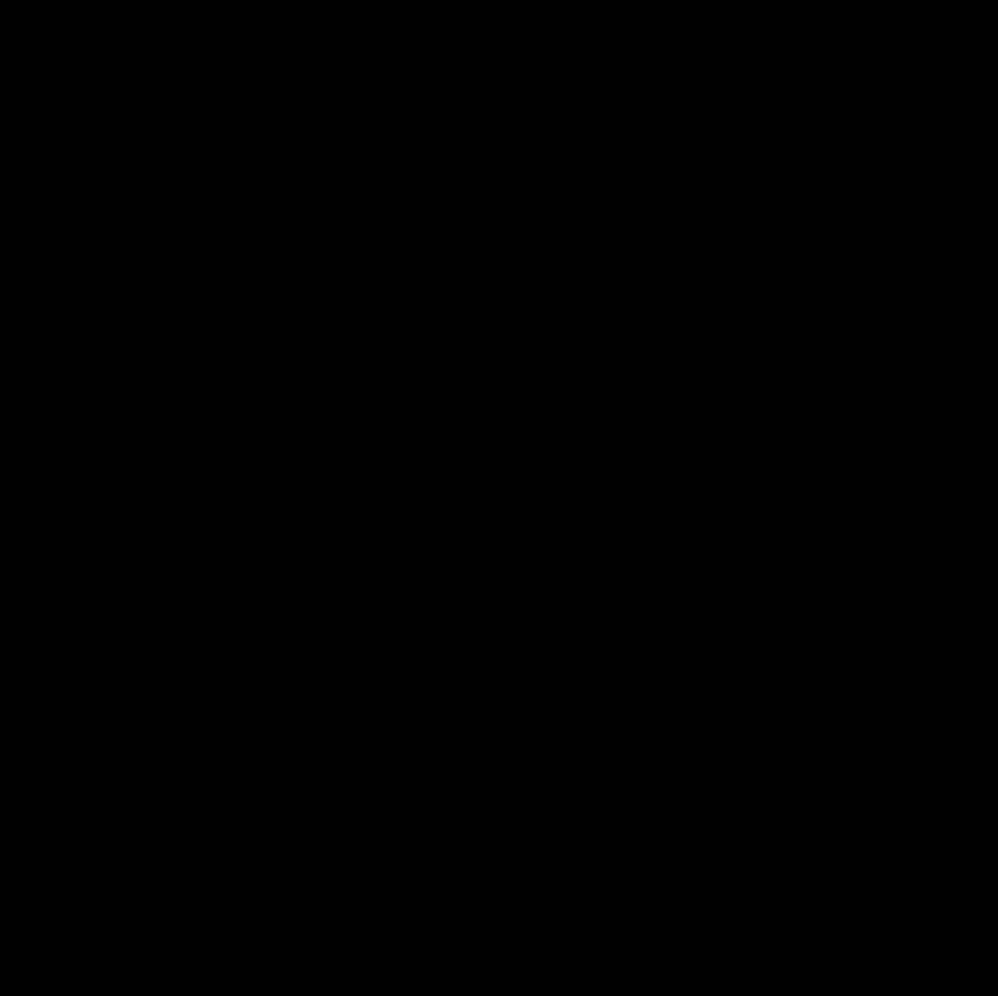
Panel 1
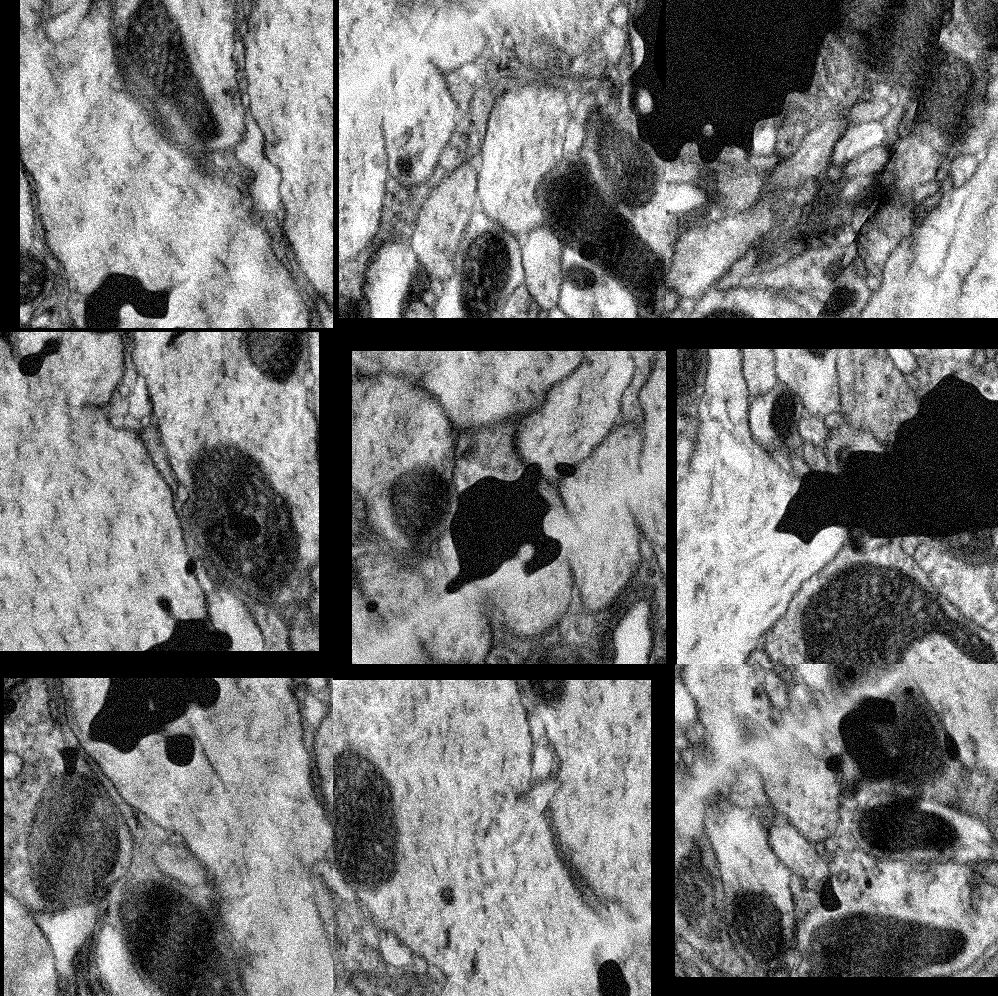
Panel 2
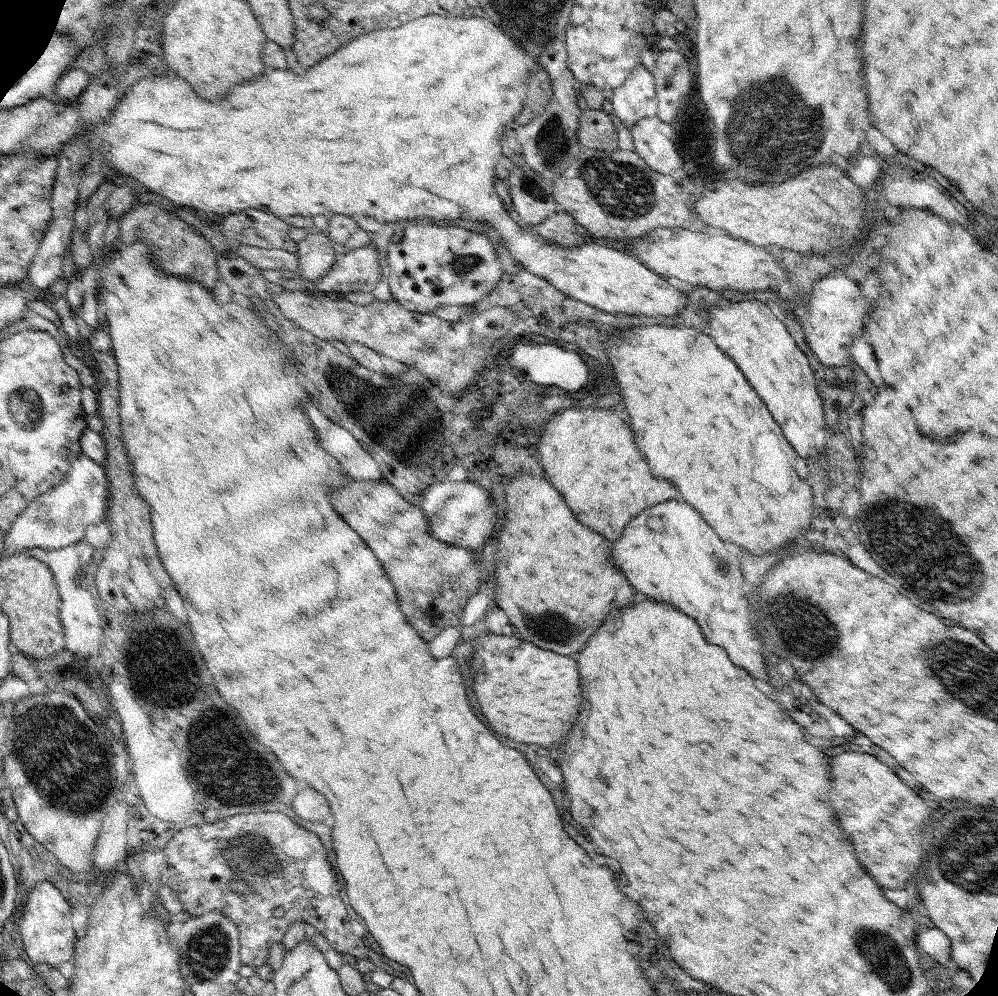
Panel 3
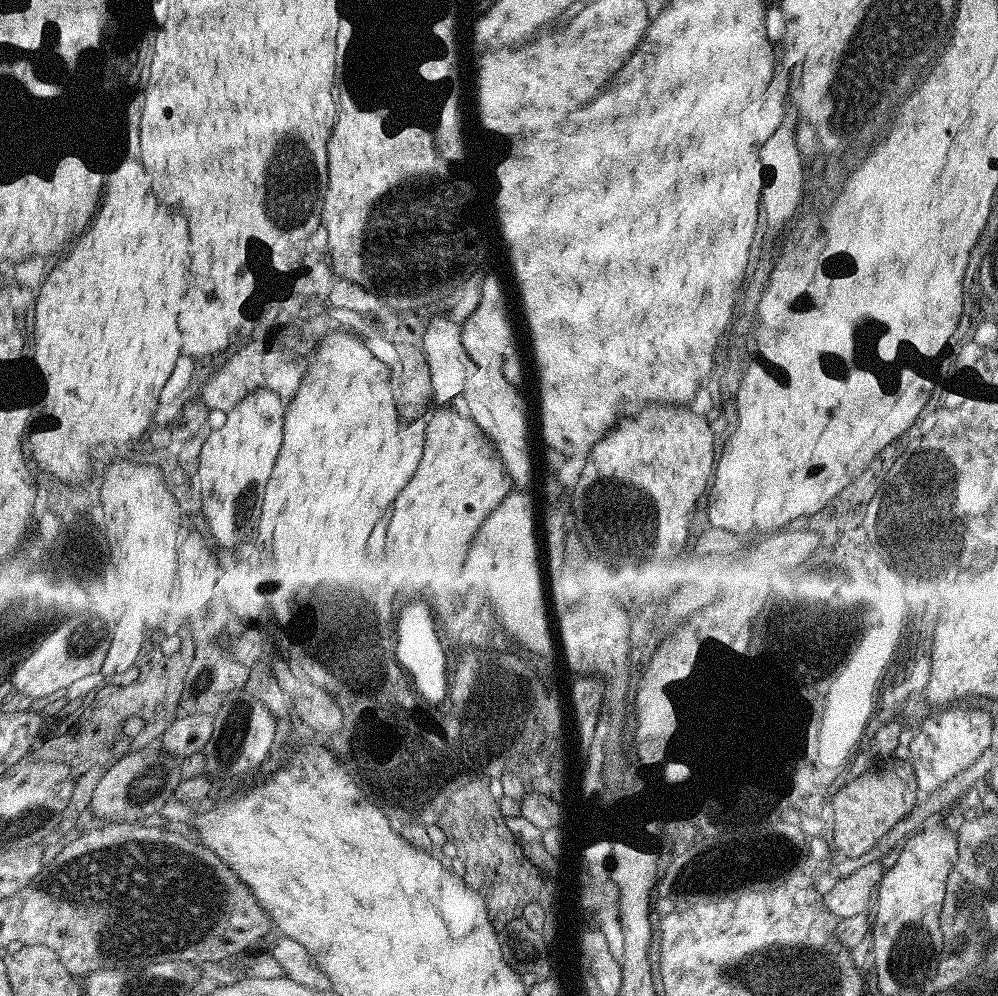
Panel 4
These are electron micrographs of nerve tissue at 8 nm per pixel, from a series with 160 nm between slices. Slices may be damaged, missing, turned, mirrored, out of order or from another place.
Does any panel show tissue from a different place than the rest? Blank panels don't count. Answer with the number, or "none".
none

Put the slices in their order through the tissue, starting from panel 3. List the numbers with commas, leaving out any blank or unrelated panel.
3, 2, 4

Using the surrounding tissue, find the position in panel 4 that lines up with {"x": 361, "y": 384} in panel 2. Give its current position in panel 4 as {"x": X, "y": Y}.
{"x": 681, "y": 387}

